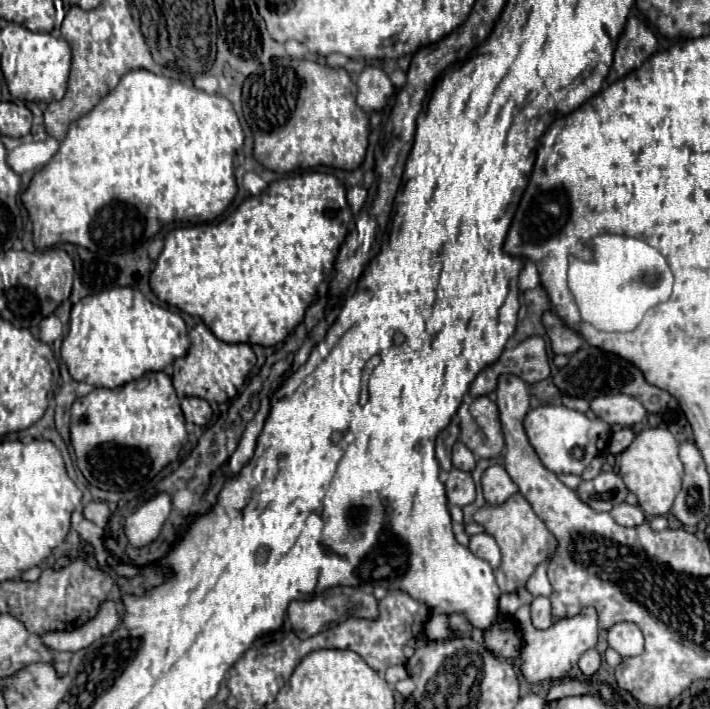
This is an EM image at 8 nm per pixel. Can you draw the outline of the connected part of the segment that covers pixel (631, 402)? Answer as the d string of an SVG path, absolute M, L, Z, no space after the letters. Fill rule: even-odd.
M615 394L615 396L601 396L591 402L591 410L597 418L605 420L607 424L615 426L633 426L639 424L643 418L647 418L647 410L643 404L627 394Z

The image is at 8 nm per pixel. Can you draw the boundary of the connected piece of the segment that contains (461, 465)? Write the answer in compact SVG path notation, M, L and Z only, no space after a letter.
M457 442L457 444L453 446L453 466L459 468L459 470L465 470L465 472L471 472L471 470L475 468L475 456L473 456L471 450L469 450L465 444L461 444L461 442Z

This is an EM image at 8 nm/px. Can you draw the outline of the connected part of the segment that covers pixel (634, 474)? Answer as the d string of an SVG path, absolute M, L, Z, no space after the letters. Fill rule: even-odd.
M647 428L635 436L635 440L617 458L619 474L625 486L637 496L641 510L647 516L663 516L671 510L683 480L683 462L679 458L679 442L669 430Z

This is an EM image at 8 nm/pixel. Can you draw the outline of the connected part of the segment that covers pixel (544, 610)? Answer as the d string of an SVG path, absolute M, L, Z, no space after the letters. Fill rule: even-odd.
M537 596L533 598L531 602L531 622L535 628L549 628L553 624L553 618L551 618L551 604L547 598L543 596Z

